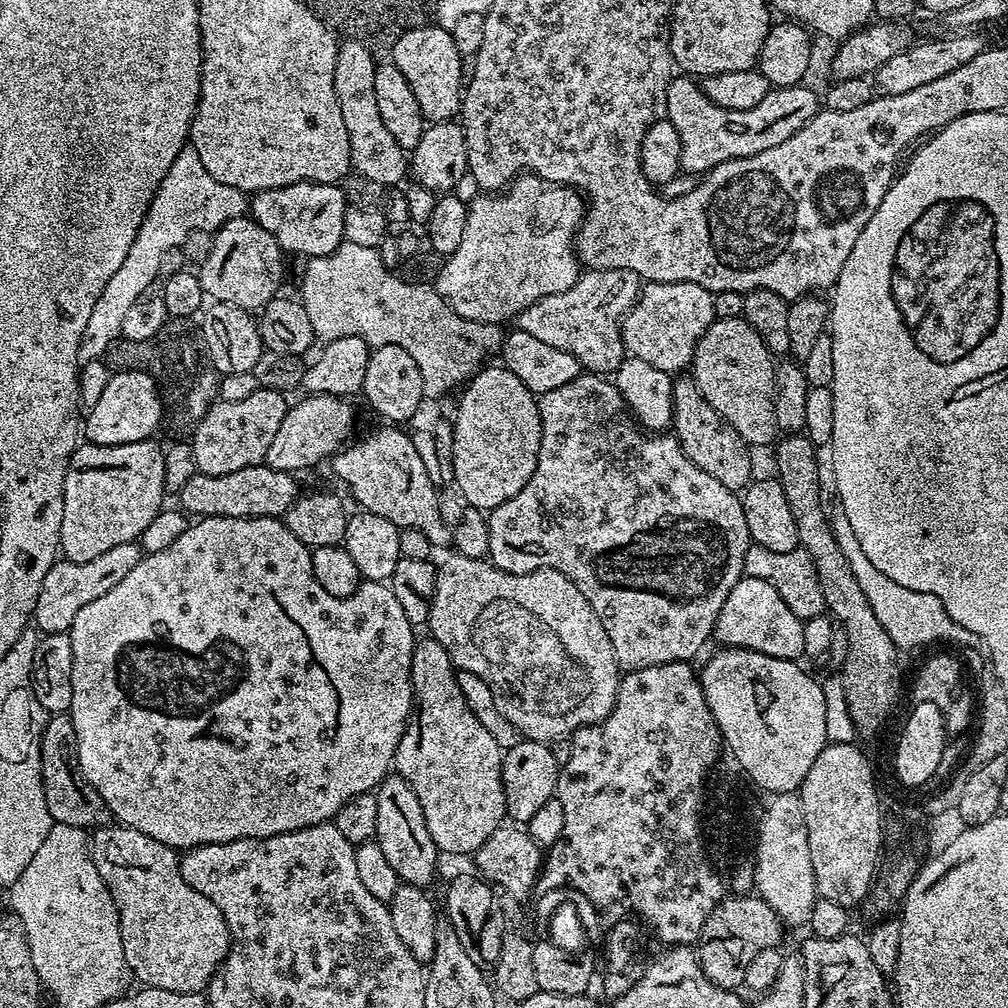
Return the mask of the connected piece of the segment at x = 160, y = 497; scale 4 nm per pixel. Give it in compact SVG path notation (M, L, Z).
M149 438L119 444L81 443L70 458L64 479L60 552L70 562L90 562L122 542L139 541L166 504L164 448Z

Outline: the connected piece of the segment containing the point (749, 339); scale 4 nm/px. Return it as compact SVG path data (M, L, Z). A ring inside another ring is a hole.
M743 316L713 320L706 334L702 334L696 344L690 365L692 381L698 386L698 390L702 390L702 398L706 398L706 402L710 402L710 406L714 406L718 414L722 414L726 423L738 430L738 434L749 446L768 443L771 445L777 439L778 425L774 414L775 373L776 364L772 352L766 342L762 342L758 330L754 330L754 326L750 326L750 322L746 322Z

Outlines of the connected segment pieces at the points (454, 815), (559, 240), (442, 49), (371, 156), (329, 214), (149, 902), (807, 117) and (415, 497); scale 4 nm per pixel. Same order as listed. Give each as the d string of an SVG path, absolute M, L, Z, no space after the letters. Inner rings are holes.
M420 638L416 641L416 649L412 655L412 665L410 666L410 678L412 679L412 713L408 715L408 725L404 728L402 738L396 747L396 758L394 761L395 775L406 778L406 782L418 794L418 802L422 806L422 814L426 818L426 830L430 830L430 838L434 838L437 849L441 853L449 852L452 856L468 856L475 854L484 842L498 830L506 820L506 794L502 790L502 762L504 761L504 752L494 742L494 738L486 731L486 726L474 718L474 710L466 706L466 698L462 698L462 690L456 681L457 668L452 665L450 654L442 650L442 646L436 640L431 638Z
M521 174L499 194L480 194L468 204L466 230L462 230L462 246L443 261L434 287L443 300L462 318L483 324L503 325L522 310L534 306L550 294L570 290L580 277L582 265L574 251L576 231L584 220L586 200L577 189L552 184L535 174Z
M432 22L422 24L409 26L400 35L398 42L394 42L390 50L391 63L396 64L398 70L402 70L405 75L406 82L410 82L410 88L414 90L414 98L418 98L418 106L425 121L456 120L460 115L466 64L464 68L460 61L460 48L449 29L441 28Z
M345 39L336 52L334 94L338 94L338 106L342 106L342 122L346 122L346 138L350 138L351 171L357 172L360 176L365 176L372 184L396 186L401 183L399 180L403 176L409 175L410 160L402 150L402 146L398 146L398 142L394 142L390 130L386 130L386 125L382 123L382 114L378 111L378 101L374 94L374 70L377 63L377 57L372 49L367 48L361 40Z
M339 183L335 184L291 184L281 188L271 188L255 193L250 200L250 215L253 220L262 226L278 242L280 251L285 254L293 252L296 256L311 258L325 256L344 243L344 219L346 210L350 207L349 201L344 201L344 192Z
M123 826L95 829L90 836L90 845L94 866L117 907L123 953L131 975L149 988L203 993L217 968L228 957L228 927L222 918L222 910L218 910L218 906L206 898L206 894L198 894L198 890L194 890L194 886L182 878L177 849L154 842L154 838L142 834L142 830Z
M673 75L662 112L674 130L678 130L678 138L682 138L681 173L707 174L722 162L762 154L762 150L786 142L790 134L798 134L798 130L813 120L822 108L821 97L804 87L773 88L758 106L750 110L728 110L726 106L718 106L718 102L710 102L703 87L693 77Z
M384 426L365 434L361 440L353 439L331 457L332 472L348 487L359 507L370 514L379 514L394 522L396 528L422 530L430 538L433 549L448 548L452 542L452 529L442 522L439 502L442 499L430 464L420 457L416 444L400 426Z

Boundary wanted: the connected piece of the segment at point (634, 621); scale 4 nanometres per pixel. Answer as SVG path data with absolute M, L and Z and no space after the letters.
M581 374L578 378L574 378L574 382L566 382L566 386L558 386L558 390L550 390L543 393L539 397L538 403L540 406L538 462L534 466L534 474L530 474L530 482L526 482L526 486L522 486L522 490L518 490L518 494L514 494L514 498L502 502L502 506L493 508L487 513L488 529L490 530L490 550L488 551L487 559L498 570L506 570L510 574L530 574L539 568L549 568L550 570L558 570L562 574L566 574L566 578L570 578L570 582L574 582L574 586L578 586L578 590L582 590L582 594L586 598L586 602L590 602L594 614L598 614L598 622L602 622L602 626L606 630L606 638L610 638L610 646L614 646L614 658L620 663L621 669L631 670L633 668L645 668L646 666L662 666L663 664L673 664L679 660L685 662L691 661L693 659L691 656L698 655L703 650L704 643L708 639L710 641L713 639L716 623L718 622L718 610L722 610L722 602L726 602L730 590L734 590L734 586L740 581L740 577L744 575L744 555L750 541L743 499L737 493L731 492L726 486L722 486L722 482L718 482L718 478L710 478L710 474L706 474L706 470L694 466L694 462L690 462L690 458L684 452L684 447L681 446L675 435L653 434L651 431L641 427L634 419L632 413L628 411L628 405L625 404L620 391L616 389L615 383L603 375Z

